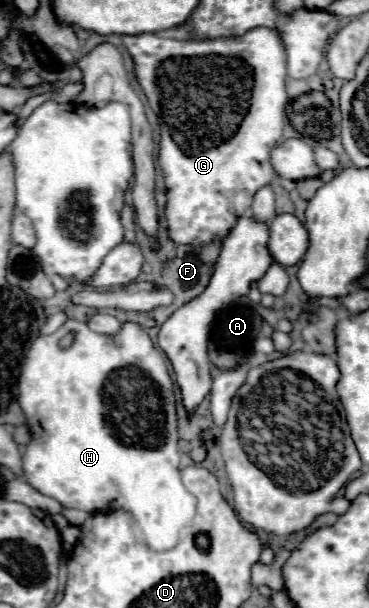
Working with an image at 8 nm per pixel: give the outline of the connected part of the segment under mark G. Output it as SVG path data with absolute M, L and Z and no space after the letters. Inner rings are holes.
M254 28L242 38L218 38L218 40L168 40L158 38L156 34L138 34L138 36L122 36L126 50L134 60L134 74L144 90L150 108L156 112L160 122L160 152L158 152L158 166L164 172L166 182L166 222L168 222L168 238L176 244L190 244L190 246L206 246L214 240L224 240L228 232L234 228L236 220L250 208L252 198L258 188L270 184L276 178L276 172L270 164L270 150L282 136L284 128L284 108L288 104L288 96L284 90L286 82L286 54L282 48L282 40L278 38L276 30L270 28Z

